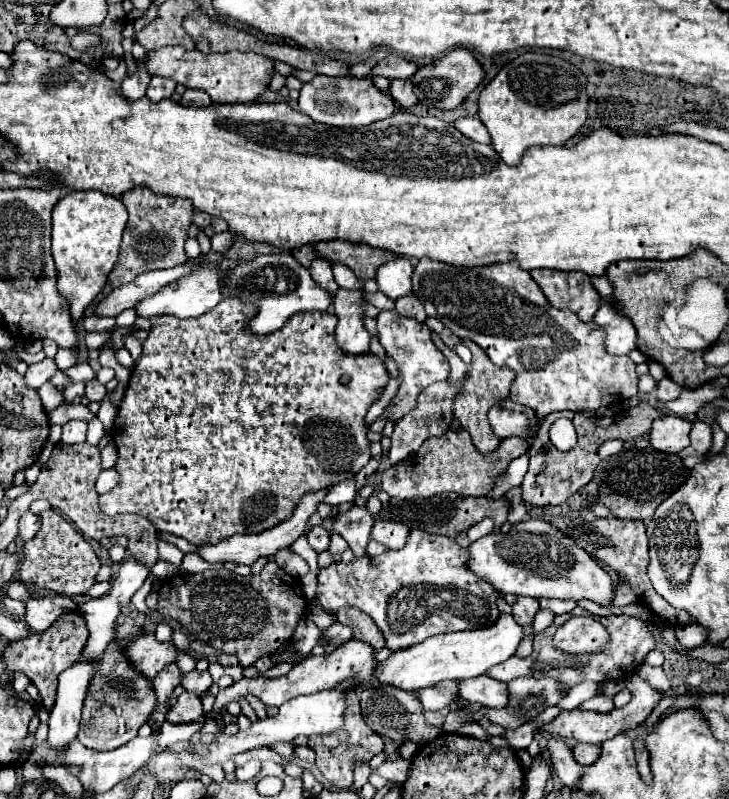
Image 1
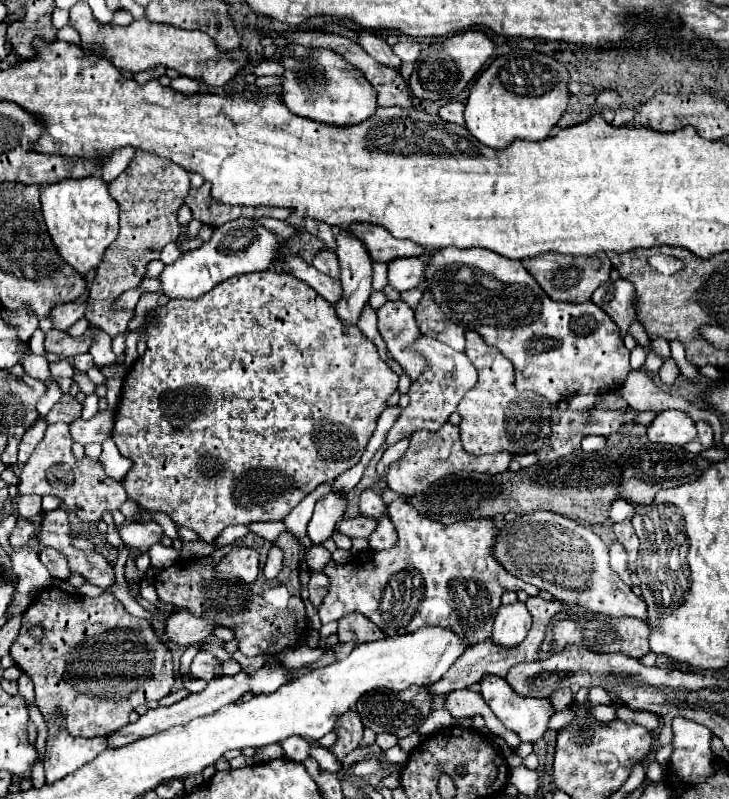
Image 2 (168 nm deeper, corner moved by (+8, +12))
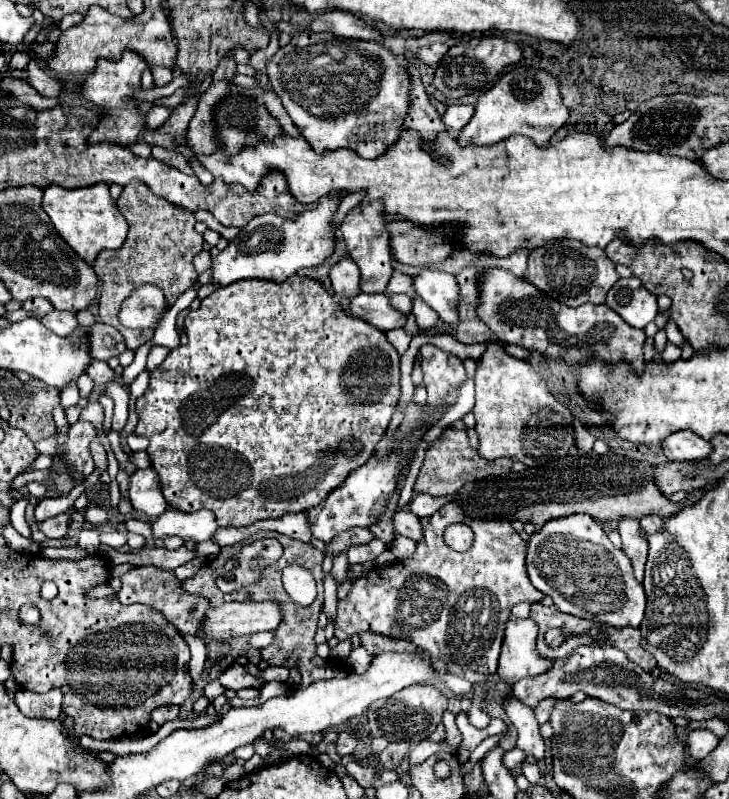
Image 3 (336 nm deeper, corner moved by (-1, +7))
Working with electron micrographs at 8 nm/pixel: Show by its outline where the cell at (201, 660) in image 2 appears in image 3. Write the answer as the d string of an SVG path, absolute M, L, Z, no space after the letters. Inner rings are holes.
M233 663L231 667L223 669L219 675L217 675L219 683L225 687L225 689L233 689L233 691L239 691L239 689L245 689L245 687L255 687L255 689L261 689L261 681L251 677L243 665L237 665Z

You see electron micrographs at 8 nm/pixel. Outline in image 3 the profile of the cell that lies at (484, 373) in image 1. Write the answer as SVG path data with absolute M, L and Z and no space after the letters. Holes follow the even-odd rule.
M489 341L485 353L477 361L475 387L477 403L473 415L477 419L475 431L479 437L479 455L483 459L495 461L499 457L509 457L535 467L567 455L575 437L571 411L555 399L541 375L527 361L511 357L499 341Z

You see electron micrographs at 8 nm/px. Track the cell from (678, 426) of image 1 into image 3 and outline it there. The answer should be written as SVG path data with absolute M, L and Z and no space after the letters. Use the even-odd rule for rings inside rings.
M679 431L673 433L671 437L665 437L663 443L663 453L671 461L695 461L695 459L705 459L713 451L711 443L705 441L703 437L691 433L691 431Z

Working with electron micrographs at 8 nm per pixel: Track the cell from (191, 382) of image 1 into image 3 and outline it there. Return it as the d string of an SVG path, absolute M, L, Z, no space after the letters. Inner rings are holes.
M293 275L283 283L275 281L239 281L223 289L215 289L209 297L201 301L201 307L185 315L187 343L169 351L165 361L151 371L151 381L147 391L137 397L135 409L139 415L135 435L149 439L147 455L151 467L155 469L161 491L165 493L167 505L183 513L195 513L199 509L211 509L219 527L249 527L263 519L279 519L285 513L307 511L319 501L323 501L333 489L337 489L353 469L359 469L373 455L377 443L383 439L385 429L393 417L395 405L399 401L399 355L387 343L385 333L367 321L347 315L333 295L315 279ZM349 365L349 381L345 381L345 371Z

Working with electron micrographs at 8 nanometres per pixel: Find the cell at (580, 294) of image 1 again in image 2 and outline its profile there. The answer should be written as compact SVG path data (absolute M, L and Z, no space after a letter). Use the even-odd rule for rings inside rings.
M546 252L534 258L522 260L524 268L536 278L536 282L542 286L542 290L554 298L564 302L586 302L592 298L594 290L604 284L610 278L612 264L604 252L598 252L594 256L568 256L558 252Z

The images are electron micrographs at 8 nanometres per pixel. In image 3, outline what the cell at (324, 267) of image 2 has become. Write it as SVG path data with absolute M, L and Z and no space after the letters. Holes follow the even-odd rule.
M351 259L337 261L329 271L329 279L331 279L333 291L341 297L353 297L361 291L359 289L359 279L361 279L359 269L355 267Z

